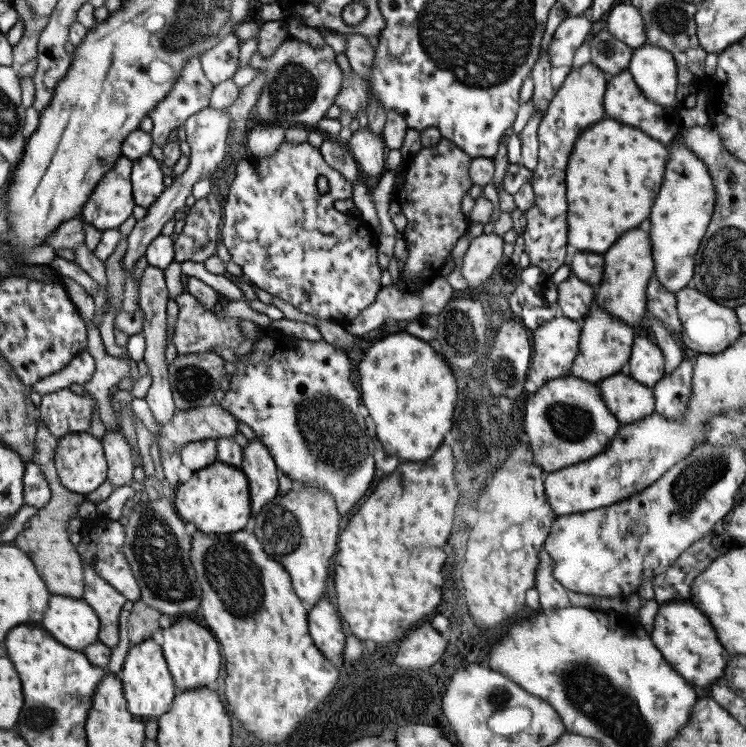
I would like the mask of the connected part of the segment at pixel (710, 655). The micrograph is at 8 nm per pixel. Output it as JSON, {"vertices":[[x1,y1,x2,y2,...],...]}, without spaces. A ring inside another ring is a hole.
{"vertices":[[678,598,659,603,653,619,653,628,648,635,673,670,696,689,709,687,719,678,726,678,723,670,729,660,725,658,727,652,719,644,707,617,689,600]]}

